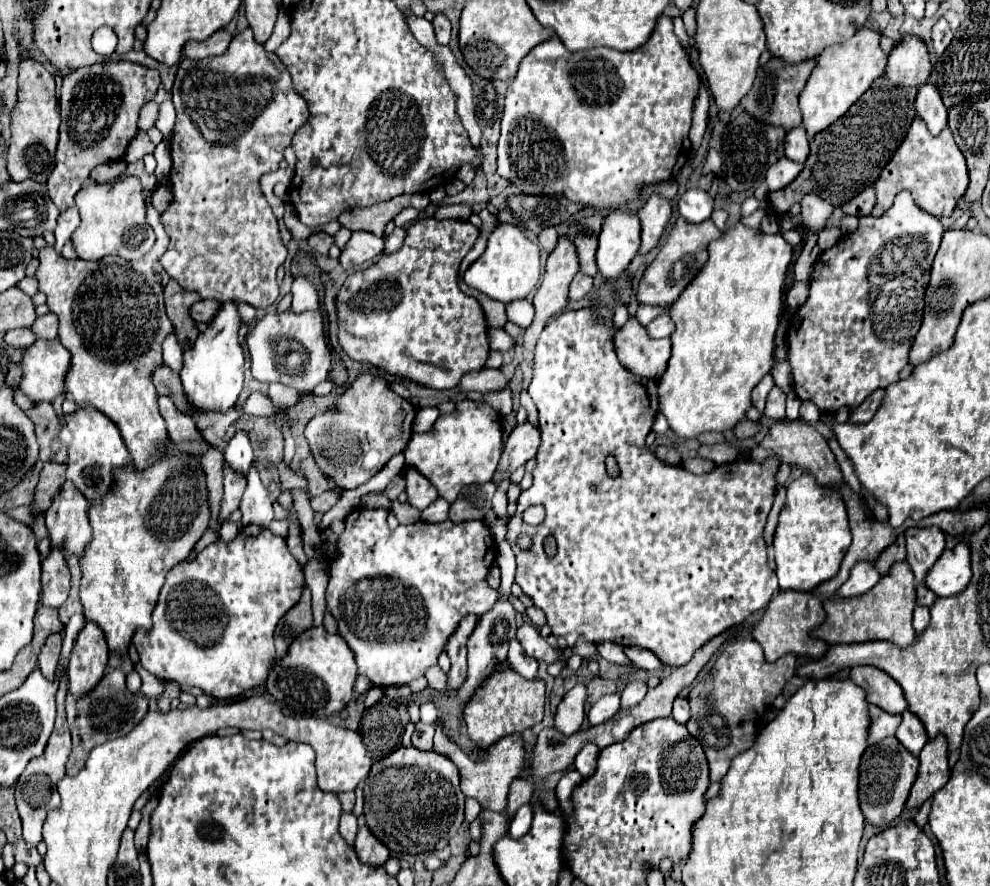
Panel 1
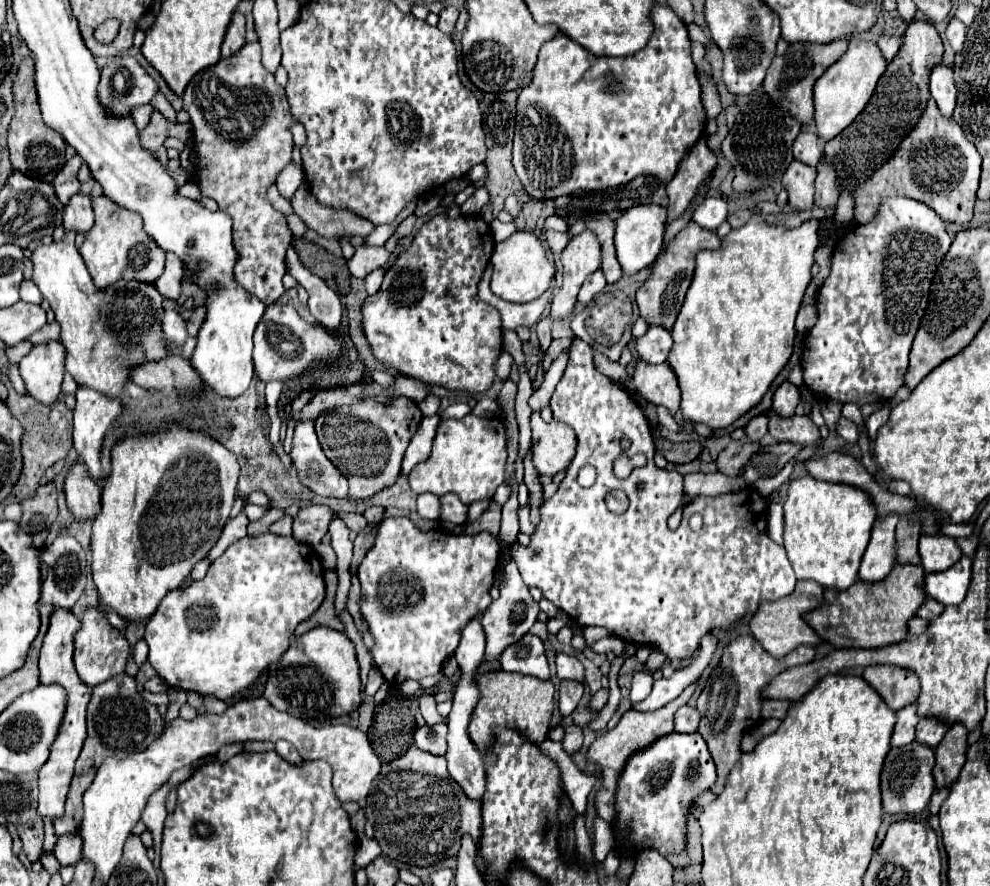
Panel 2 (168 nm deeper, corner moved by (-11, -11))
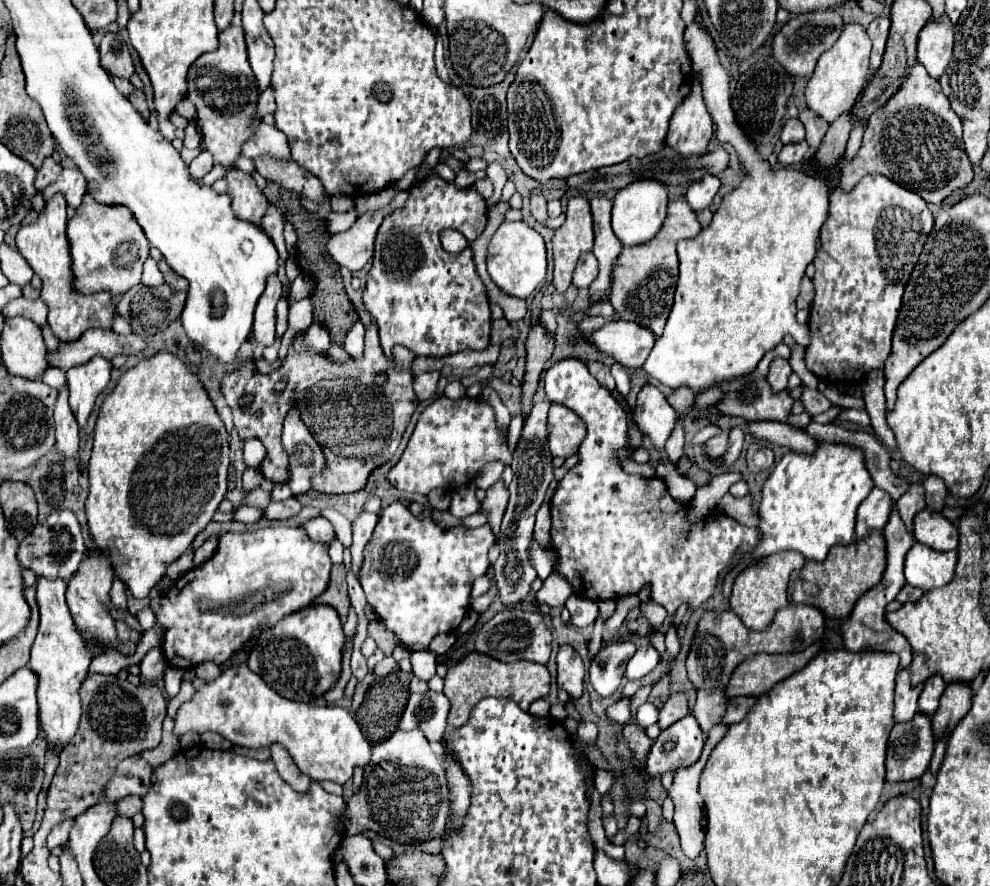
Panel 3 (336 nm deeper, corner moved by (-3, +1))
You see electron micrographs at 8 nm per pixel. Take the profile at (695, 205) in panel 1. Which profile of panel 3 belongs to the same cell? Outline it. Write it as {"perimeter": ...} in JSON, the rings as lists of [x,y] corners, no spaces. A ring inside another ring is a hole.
{"perimeter":[[[707,174],[689,186],[685,198],[687,198],[689,206],[697,212],[697,210],[707,208],[713,202],[713,196],[717,194],[717,190],[719,190],[719,178]]]}

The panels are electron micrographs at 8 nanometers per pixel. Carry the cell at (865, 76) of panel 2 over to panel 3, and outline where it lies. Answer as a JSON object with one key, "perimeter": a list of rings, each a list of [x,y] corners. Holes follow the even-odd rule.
{"perimeter":[[[845,24],[839,40],[819,56],[819,62],[807,82],[807,90],[805,90],[807,108],[815,110],[827,122],[833,122],[839,114],[849,110],[857,94],[863,90],[869,72],[869,52],[871,52],[871,40],[865,28],[859,24]]]}

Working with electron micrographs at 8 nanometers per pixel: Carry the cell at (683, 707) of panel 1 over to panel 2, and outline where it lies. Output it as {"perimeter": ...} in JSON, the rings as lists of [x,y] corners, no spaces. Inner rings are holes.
{"perimeter":[[[683,706],[675,714],[675,732],[697,732],[699,712],[691,706]]]}

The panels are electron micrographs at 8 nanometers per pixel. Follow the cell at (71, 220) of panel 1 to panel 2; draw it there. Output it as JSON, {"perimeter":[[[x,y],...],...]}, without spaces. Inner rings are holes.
{"perimeter":[[[77,194],[63,210],[63,228],[77,234],[87,234],[93,228],[93,210],[91,198],[85,194]]]}

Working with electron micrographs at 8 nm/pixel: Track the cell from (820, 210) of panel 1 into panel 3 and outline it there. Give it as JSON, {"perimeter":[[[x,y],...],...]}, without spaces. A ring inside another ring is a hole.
{"perimeter":[[[809,108],[799,110],[799,120],[803,122],[803,126],[805,126],[805,130],[807,130],[807,136],[805,136],[807,144],[817,150],[817,148],[821,146],[821,142],[823,142],[823,136],[825,136],[829,124],[827,124],[823,118],[819,118],[819,116],[817,116],[813,110],[809,110]]]}

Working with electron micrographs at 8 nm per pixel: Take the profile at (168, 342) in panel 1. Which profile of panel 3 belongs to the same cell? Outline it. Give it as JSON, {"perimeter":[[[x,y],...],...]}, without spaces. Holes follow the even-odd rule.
{"perimeter":[[[147,258],[141,282],[143,282],[145,286],[159,286],[159,284],[163,284],[163,274],[159,272],[159,268],[157,268],[157,262],[155,262],[153,258]]]}

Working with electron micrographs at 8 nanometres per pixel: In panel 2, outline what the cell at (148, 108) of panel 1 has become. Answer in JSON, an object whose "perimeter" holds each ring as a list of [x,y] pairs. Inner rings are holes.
{"perimeter":[[[151,104],[139,106],[139,110],[133,110],[133,120],[135,120],[135,126],[139,130],[147,128],[147,124],[151,122],[151,116],[153,116],[153,106]]]}

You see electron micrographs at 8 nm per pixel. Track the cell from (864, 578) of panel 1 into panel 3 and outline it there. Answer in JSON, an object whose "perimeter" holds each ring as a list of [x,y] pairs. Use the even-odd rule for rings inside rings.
{"perimeter":[[[873,488],[871,494],[861,502],[859,510],[857,510],[857,528],[855,528],[855,538],[865,538],[871,530],[883,530],[883,526],[887,524],[889,512],[891,512],[893,500],[891,496],[881,490],[881,488]]]}

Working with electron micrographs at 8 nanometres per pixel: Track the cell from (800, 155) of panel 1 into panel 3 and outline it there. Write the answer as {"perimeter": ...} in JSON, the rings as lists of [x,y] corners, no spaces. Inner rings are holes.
{"perimeter":[[[789,118],[781,130],[781,142],[783,144],[791,144],[791,142],[799,142],[805,140],[805,130],[803,124],[797,118]]]}

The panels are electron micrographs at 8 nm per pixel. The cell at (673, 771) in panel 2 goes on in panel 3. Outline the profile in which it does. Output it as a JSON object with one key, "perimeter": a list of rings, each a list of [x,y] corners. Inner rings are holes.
{"perimeter":[[[687,714],[667,730],[661,730],[647,758],[647,774],[661,776],[665,772],[691,766],[703,750],[703,732],[693,714]]]}

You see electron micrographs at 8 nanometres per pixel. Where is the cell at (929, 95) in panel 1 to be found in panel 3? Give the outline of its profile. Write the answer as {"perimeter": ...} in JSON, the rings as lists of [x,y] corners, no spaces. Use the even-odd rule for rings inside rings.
{"perimeter":[[[947,14],[931,18],[919,32],[917,60],[927,68],[931,78],[941,78],[943,70],[953,58],[953,24]]]}

